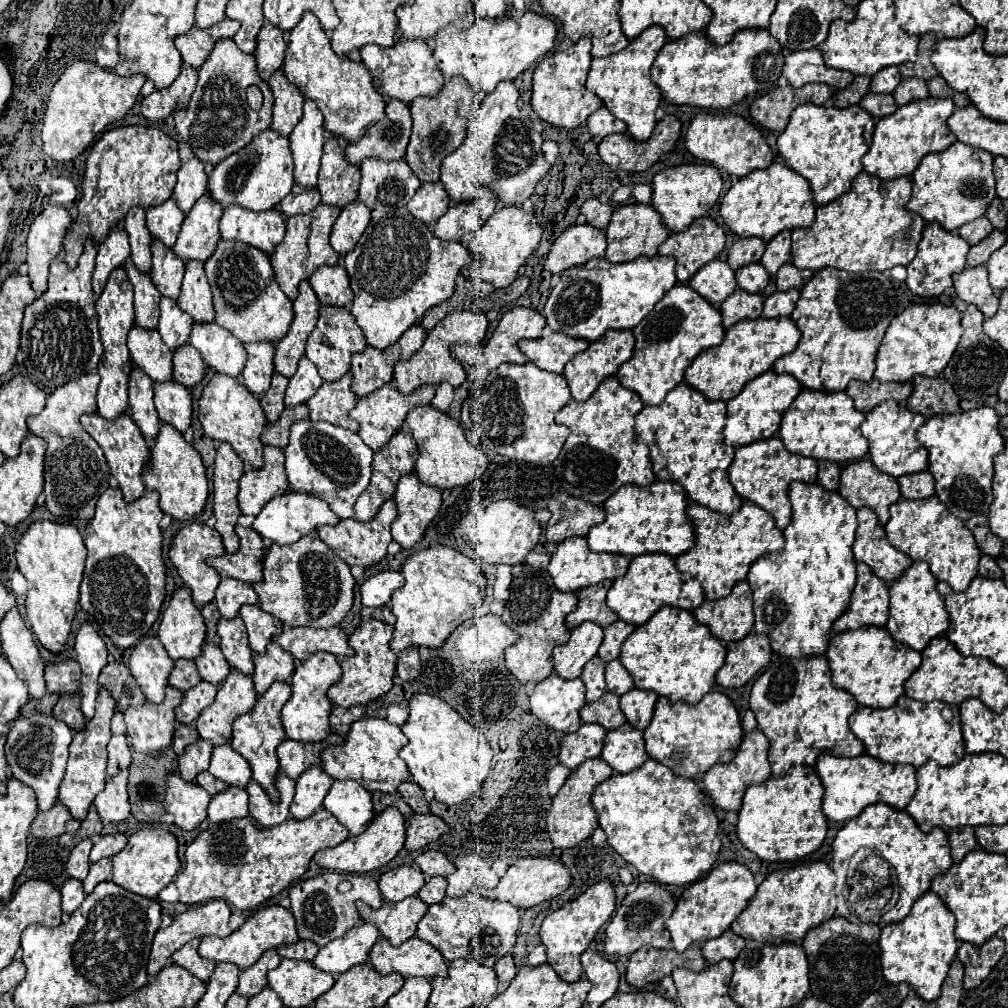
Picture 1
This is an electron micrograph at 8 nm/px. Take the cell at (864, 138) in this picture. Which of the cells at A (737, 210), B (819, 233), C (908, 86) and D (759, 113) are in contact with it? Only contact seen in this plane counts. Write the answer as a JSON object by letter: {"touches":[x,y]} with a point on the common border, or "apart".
{"A":{"touches":[804,179]},"B":{"touches":[845,193]},"C":"apart","D":{"touches":[789,118]}}

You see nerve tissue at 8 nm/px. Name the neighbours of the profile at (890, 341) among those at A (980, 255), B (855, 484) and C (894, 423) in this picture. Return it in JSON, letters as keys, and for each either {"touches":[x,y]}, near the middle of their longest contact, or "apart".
{"A":"apart","B":"apart","C":"apart"}

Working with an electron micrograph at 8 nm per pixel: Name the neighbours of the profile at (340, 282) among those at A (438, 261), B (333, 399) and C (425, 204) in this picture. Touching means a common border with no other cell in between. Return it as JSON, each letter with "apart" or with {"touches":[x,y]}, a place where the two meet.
{"A":{"touches":[349,284]},"B":"apart","C":"apart"}

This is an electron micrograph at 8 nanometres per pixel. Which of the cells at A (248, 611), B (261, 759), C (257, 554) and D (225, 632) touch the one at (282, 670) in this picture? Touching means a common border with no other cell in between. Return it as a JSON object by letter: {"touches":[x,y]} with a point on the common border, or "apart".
{"A":{"touches":[265,649]},"B":{"touches":[272,683]},"C":"apart","D":{"touches":[252,663]}}

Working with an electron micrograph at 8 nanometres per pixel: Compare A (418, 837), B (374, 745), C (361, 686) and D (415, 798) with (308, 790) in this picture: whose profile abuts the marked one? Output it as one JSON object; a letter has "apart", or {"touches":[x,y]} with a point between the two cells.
{"A":"apart","B":{"touches":[326,772]},"C":"apart","D":"apart"}

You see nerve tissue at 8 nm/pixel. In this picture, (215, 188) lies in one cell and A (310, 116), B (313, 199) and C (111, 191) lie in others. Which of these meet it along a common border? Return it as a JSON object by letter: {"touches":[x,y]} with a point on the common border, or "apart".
{"A":{"touches":[291,158]},"B":{"touches":[286,196]},"C":"apart"}

